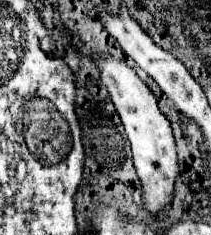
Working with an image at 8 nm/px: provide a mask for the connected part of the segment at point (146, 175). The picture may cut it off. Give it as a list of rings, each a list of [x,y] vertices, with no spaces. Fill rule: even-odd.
[[[110,54],[100,56],[96,64],[100,68],[102,82],[110,92],[110,98],[120,114],[126,136],[130,140],[136,174],[142,184],[144,208],[150,214],[160,214],[164,208],[170,206],[174,196],[174,184],[178,178],[178,156],[176,156],[172,126],[166,120],[166,116],[160,112],[150,88],[138,78],[138,74],[132,68],[128,68],[122,60],[116,60]]]

